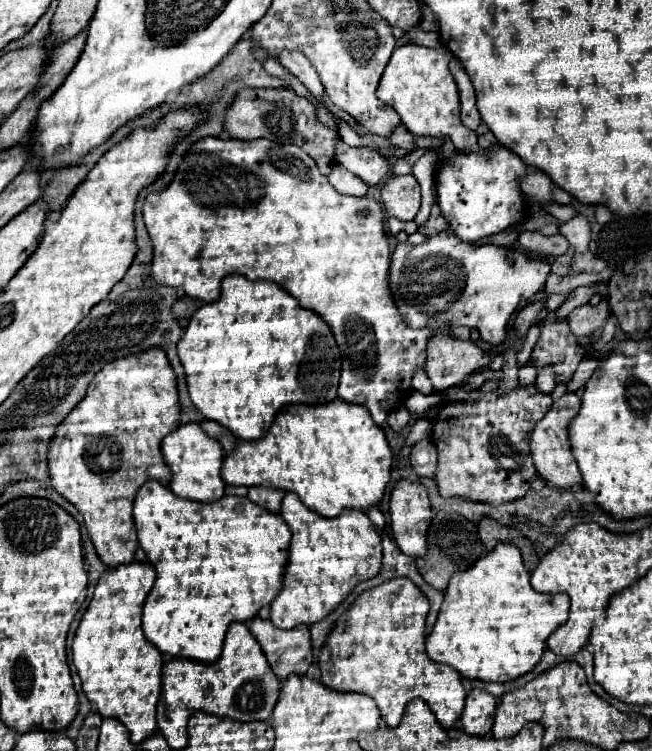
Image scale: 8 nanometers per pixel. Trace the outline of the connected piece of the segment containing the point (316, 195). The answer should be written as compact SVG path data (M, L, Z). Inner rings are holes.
M209 136L193 142L167 188L145 198L143 222L153 242L151 278L157 284L181 288L191 298L213 302L219 296L221 278L227 274L273 280L301 300L301 306L317 310L333 326L343 354L341 400L365 406L377 426L387 422L391 410L403 406L411 390L411 374L425 364L425 348L433 332L407 328L393 306L387 286L391 256L379 202L339 194L299 146L277 144L267 138L225 140Z

